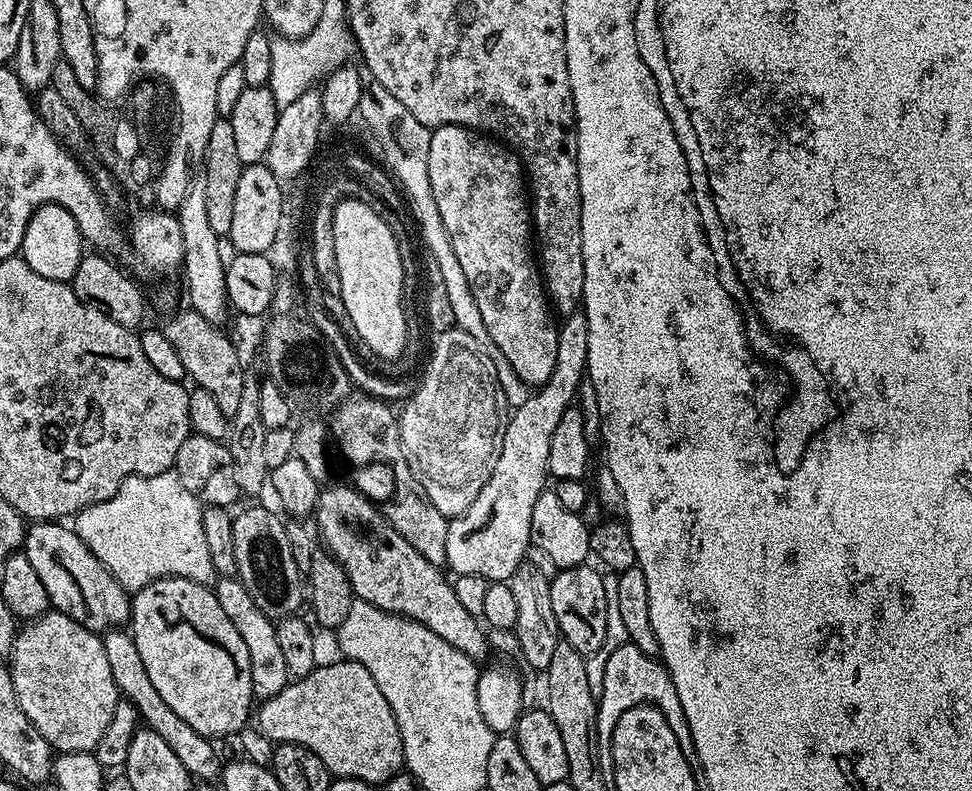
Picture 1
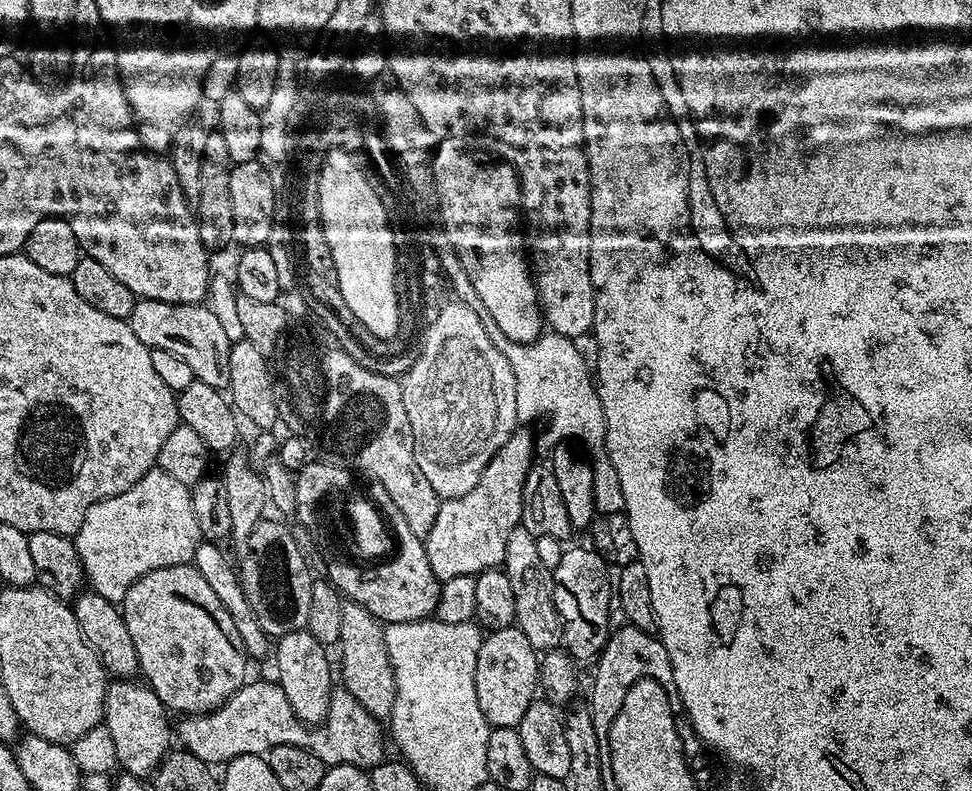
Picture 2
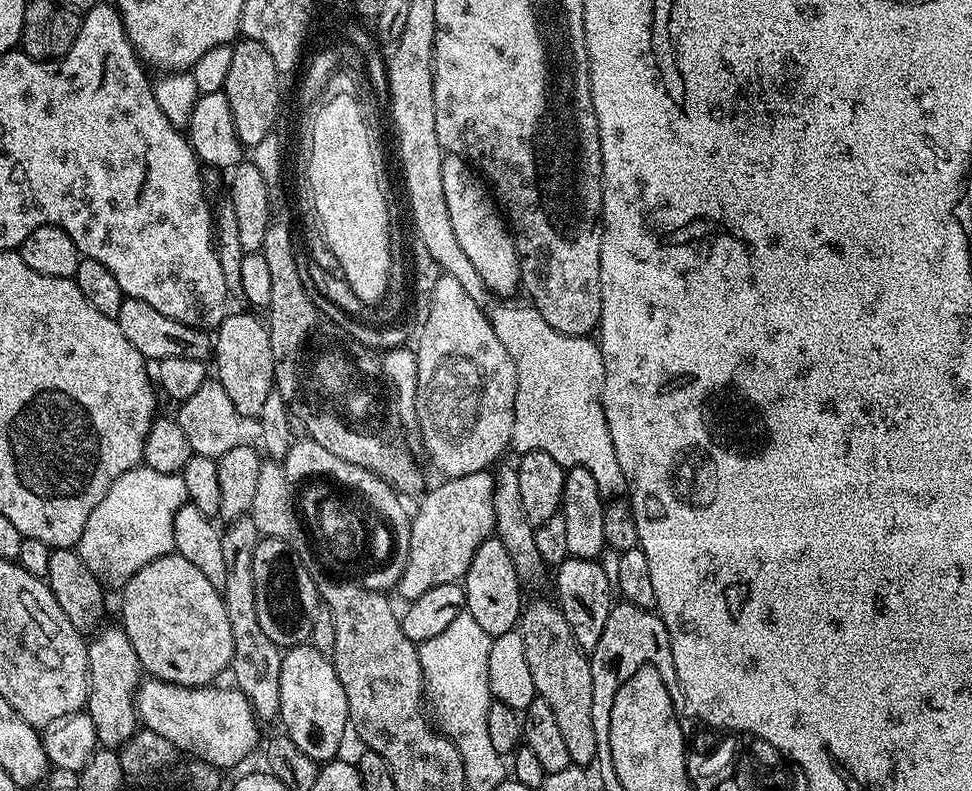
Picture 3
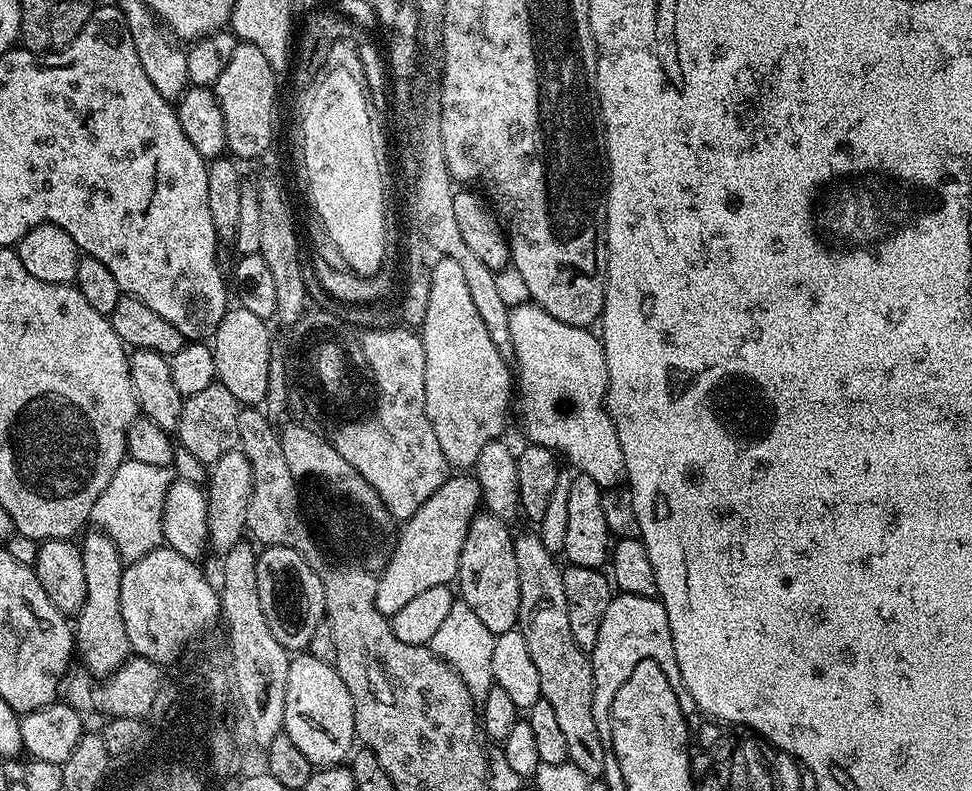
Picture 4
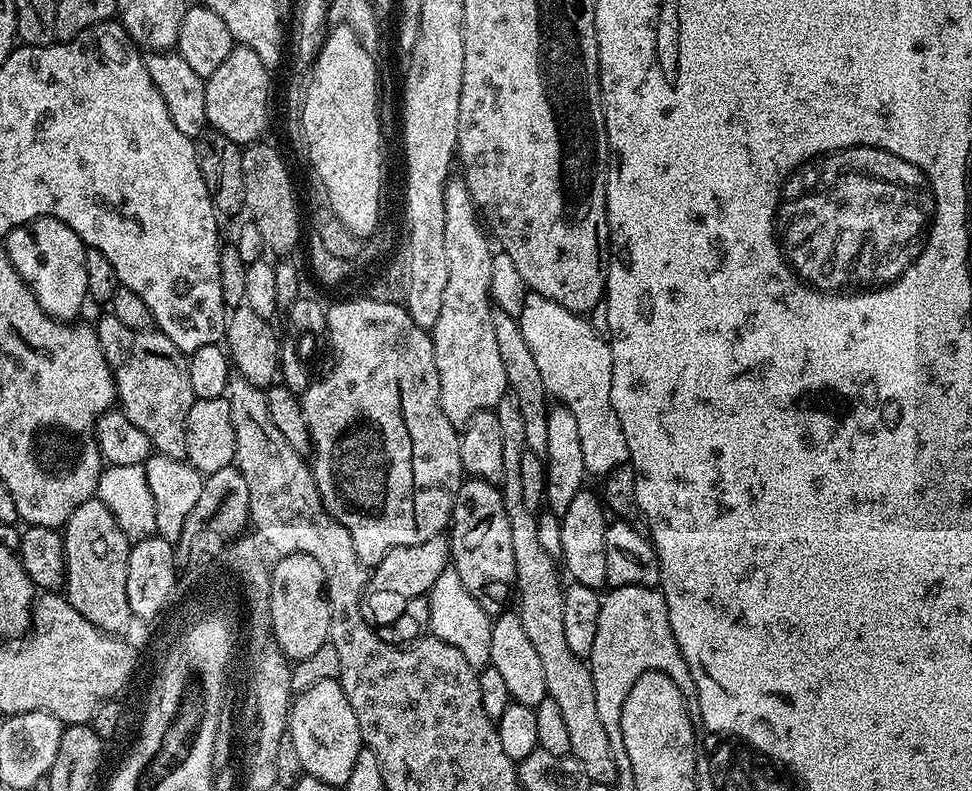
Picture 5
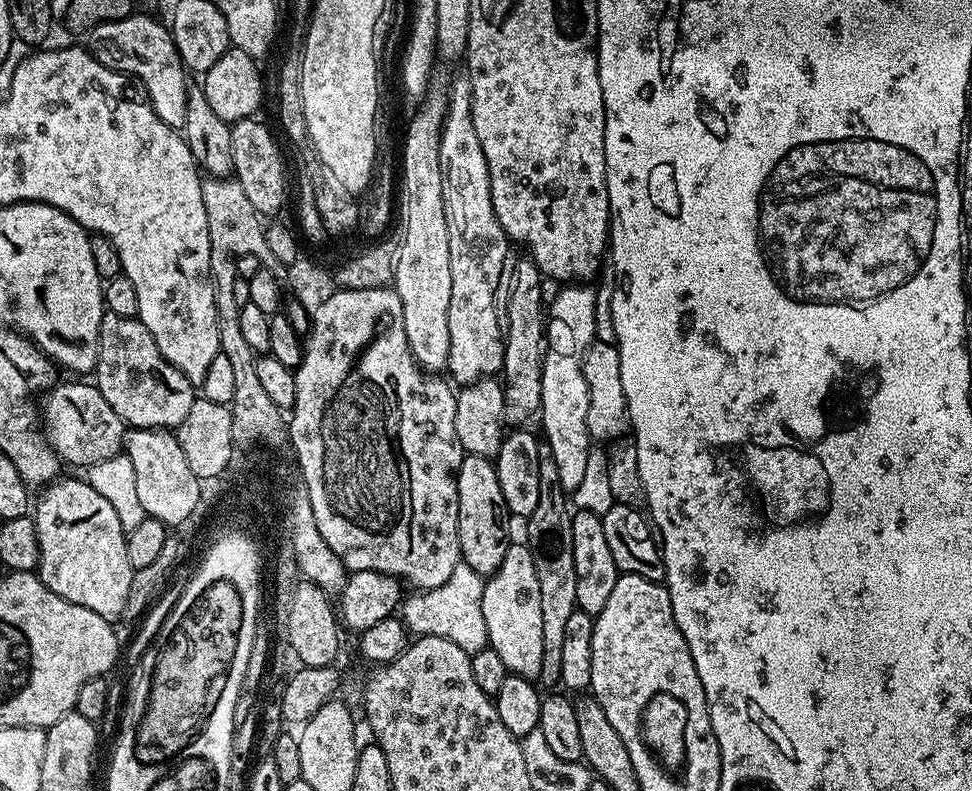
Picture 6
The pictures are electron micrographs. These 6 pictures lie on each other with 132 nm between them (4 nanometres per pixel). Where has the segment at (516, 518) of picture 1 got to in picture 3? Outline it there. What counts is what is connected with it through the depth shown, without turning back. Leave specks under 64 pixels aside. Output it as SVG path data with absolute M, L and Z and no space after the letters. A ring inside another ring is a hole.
M491 471L453 476L441 481L437 488L432 488L425 494L420 509L411 517L412 529L408 557L398 585L398 593L400 592L401 601L404 602L418 598L418 594L426 594L426 590L434 590L434 586L446 586L463 581L478 546L482 546L482 542L493 535L496 526L494 522L496 482Z

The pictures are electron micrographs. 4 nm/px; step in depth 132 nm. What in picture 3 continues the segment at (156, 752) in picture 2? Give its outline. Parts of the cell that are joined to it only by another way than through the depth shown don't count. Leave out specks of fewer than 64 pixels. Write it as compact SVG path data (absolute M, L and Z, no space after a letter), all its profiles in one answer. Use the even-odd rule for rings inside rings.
M123 627L99 629L87 641L88 645L88 702L86 711L96 727L96 739L99 747L119 749L138 731L138 717L136 715L136 690L142 683L142 669L138 662L138 654L134 654L134 646L130 646L130 638Z

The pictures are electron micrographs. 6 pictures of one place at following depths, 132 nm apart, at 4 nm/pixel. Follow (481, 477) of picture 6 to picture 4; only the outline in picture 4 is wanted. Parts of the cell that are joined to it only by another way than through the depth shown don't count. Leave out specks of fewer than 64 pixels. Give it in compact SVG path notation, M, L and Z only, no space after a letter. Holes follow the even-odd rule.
M487 510L481 511L470 522L470 530L466 530L466 542L462 546L462 558L456 571L456 580L458 581L458 585L460 584L460 592L458 588L459 599L464 600L466 606L470 606L470 610L474 610L474 614L478 614L478 619L485 624L486 630L490 630L495 637L504 635L508 631L515 629L520 622L520 599L522 598L522 594L518 591L518 561L514 558L514 546L512 545L514 532L511 532L508 527L510 527L509 521L498 518Z

